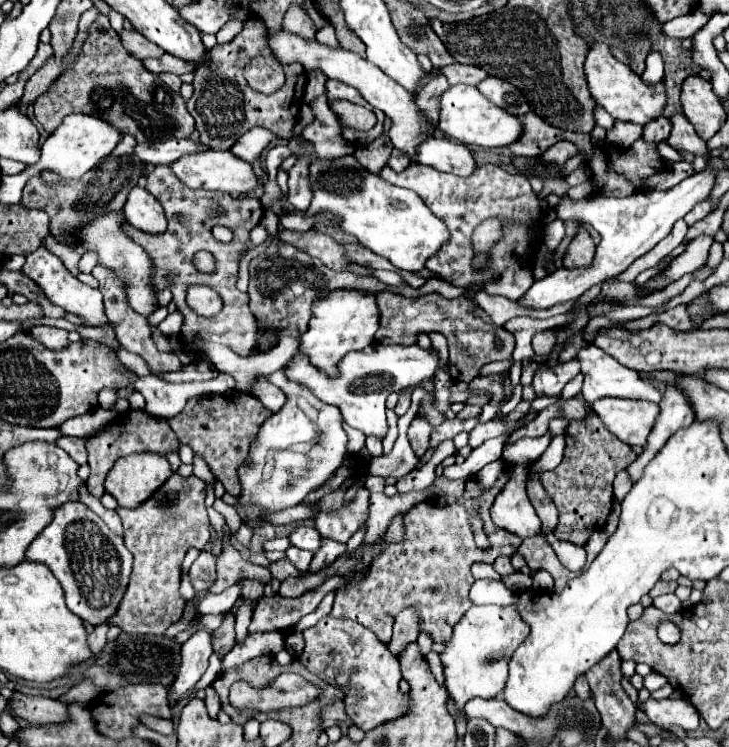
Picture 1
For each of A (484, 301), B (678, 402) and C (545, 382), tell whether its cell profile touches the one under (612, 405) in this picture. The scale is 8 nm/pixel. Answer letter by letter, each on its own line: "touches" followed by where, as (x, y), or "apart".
A: apart
B: touches (653, 425)
C: apart

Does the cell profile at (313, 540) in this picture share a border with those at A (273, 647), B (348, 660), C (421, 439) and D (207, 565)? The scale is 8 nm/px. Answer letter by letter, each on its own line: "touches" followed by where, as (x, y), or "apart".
A: apart
B: apart
C: apart
D: apart

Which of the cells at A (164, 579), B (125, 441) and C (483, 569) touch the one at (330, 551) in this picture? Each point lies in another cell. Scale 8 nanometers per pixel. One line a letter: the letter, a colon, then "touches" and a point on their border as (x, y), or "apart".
A: apart
B: apart
C: apart

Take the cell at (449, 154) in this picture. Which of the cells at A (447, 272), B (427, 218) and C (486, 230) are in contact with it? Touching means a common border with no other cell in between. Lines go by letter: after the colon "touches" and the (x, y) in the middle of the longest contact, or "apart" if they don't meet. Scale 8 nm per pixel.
A: touches (446, 172)
B: apart
C: apart

